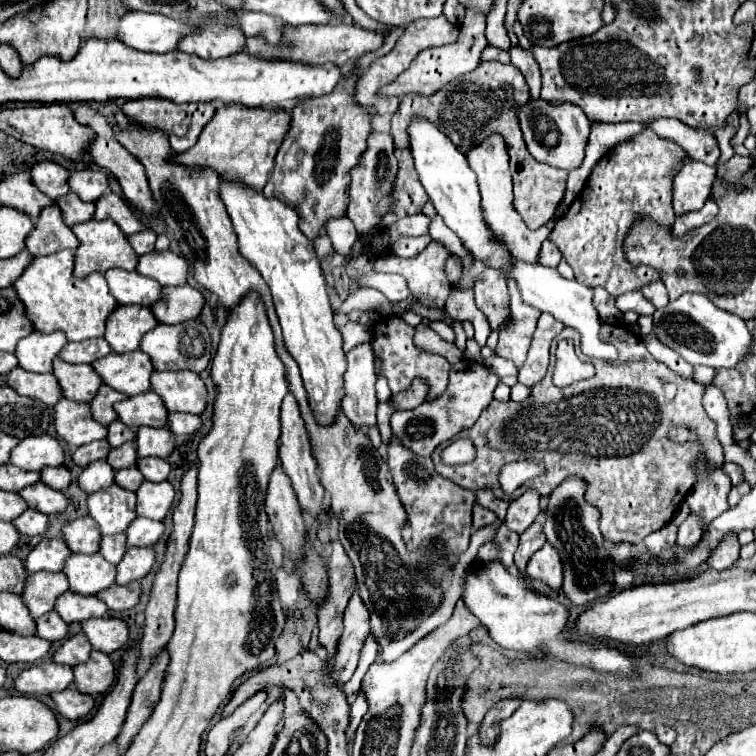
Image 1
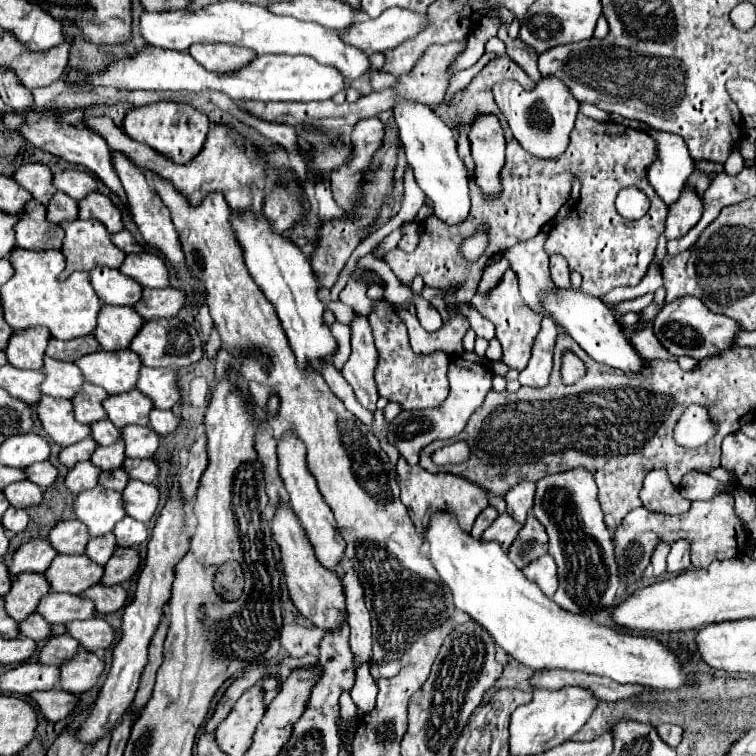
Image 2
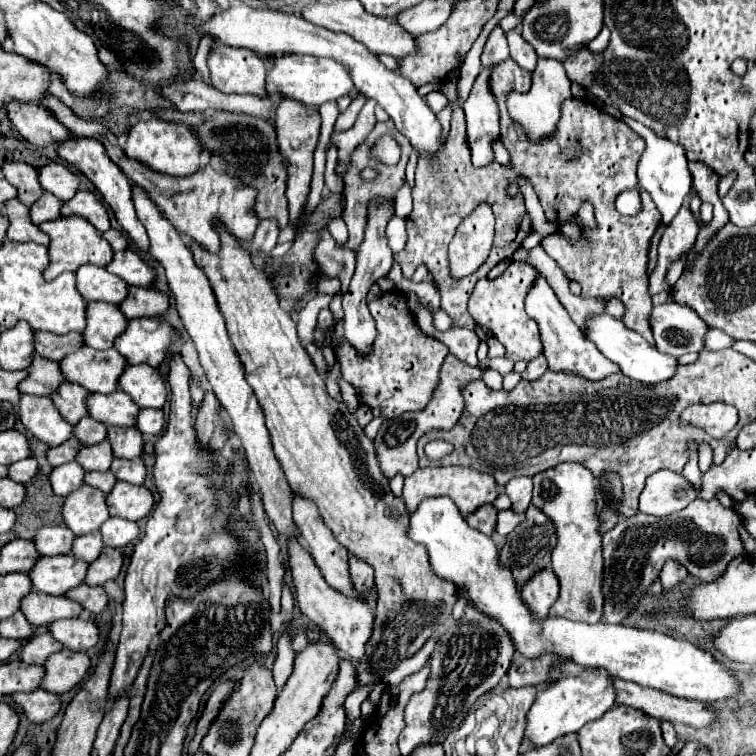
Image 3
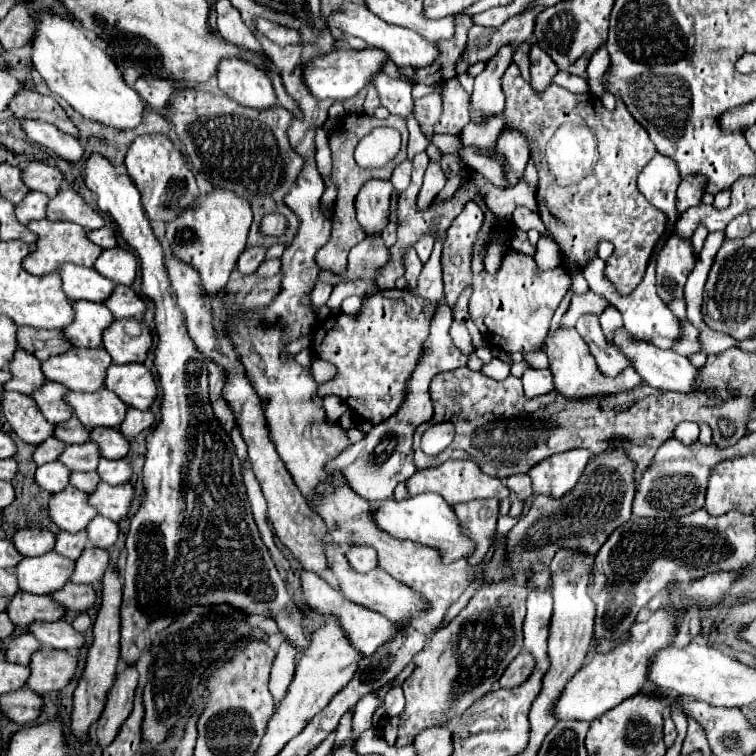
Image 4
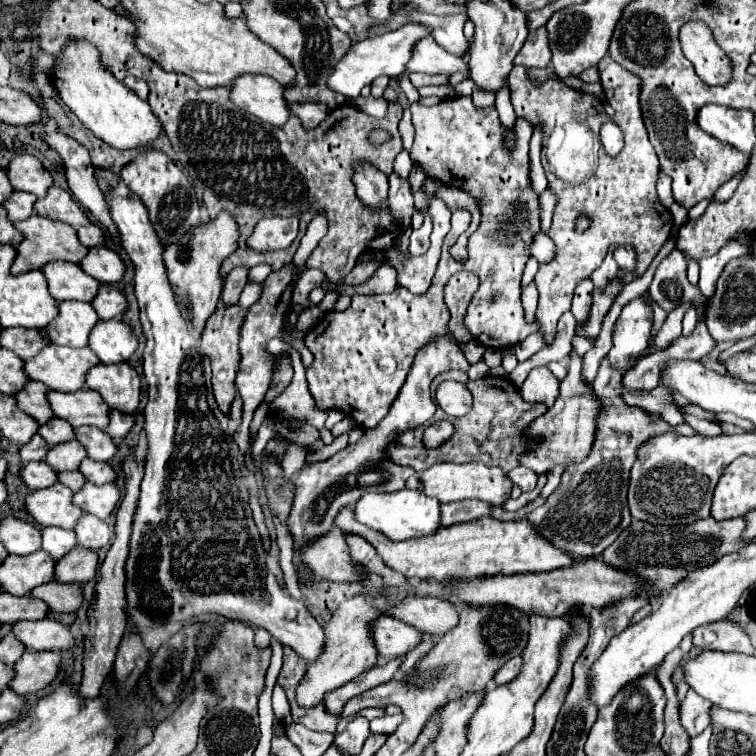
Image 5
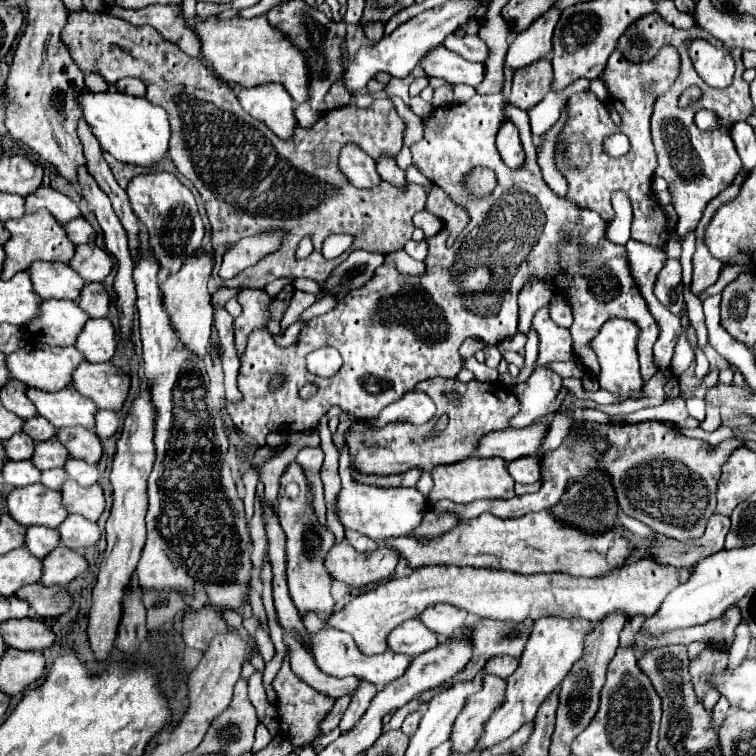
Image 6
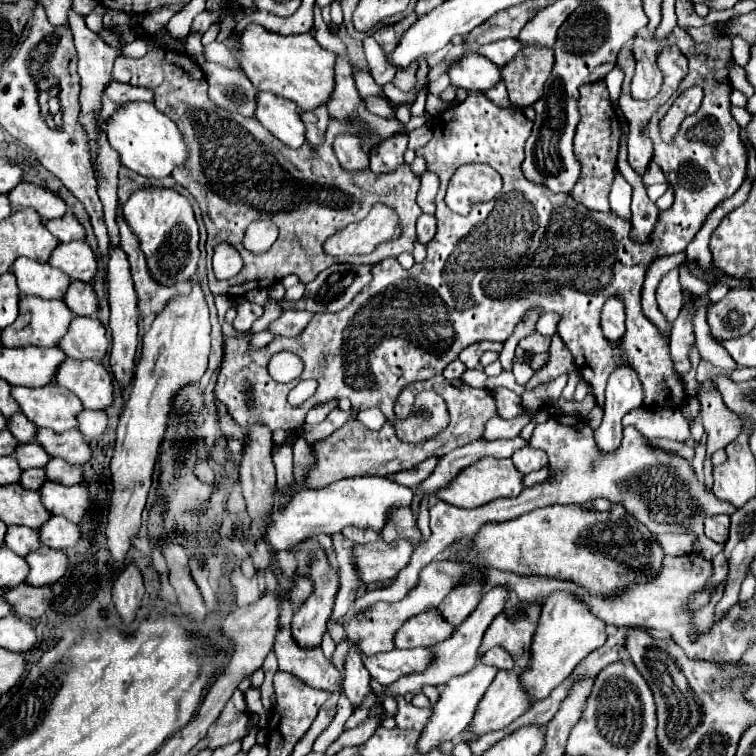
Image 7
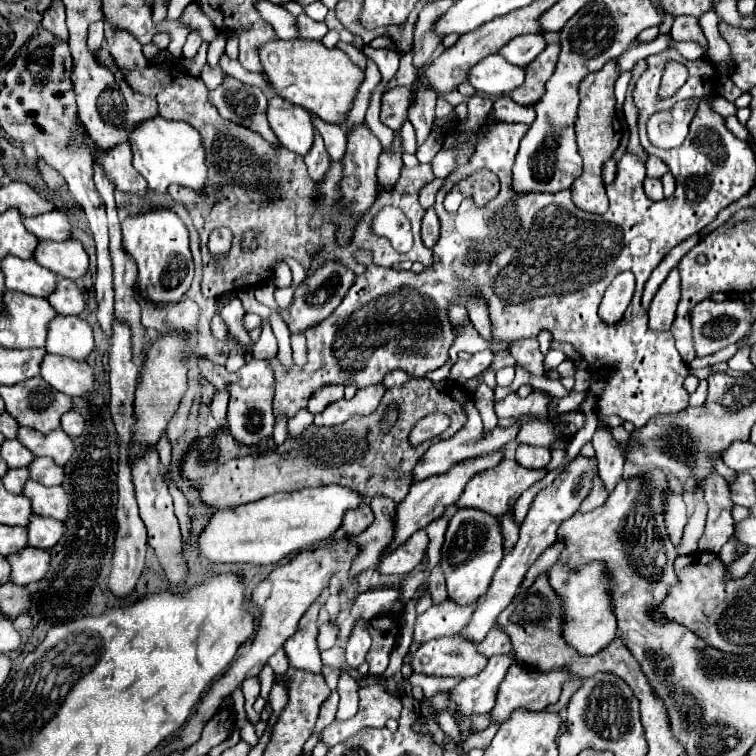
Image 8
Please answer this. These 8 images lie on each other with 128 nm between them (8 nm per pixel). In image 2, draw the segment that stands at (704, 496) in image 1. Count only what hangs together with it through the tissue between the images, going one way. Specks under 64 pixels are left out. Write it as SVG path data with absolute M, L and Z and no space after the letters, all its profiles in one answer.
M720 494L714 496L712 500L694 500L684 516L672 516L672 518L662 518L662 514L648 512L646 508L632 510L622 520L620 528L614 530L614 542L616 542L614 550L616 550L616 562L624 590L630 590L638 580L642 580L642 574L650 564L652 552L658 542L674 544L676 540L686 540L690 544L692 566L708 568L714 560L734 558L740 552L736 538L736 532L740 528L742 528L742 520L734 512L734 500L730 494Z

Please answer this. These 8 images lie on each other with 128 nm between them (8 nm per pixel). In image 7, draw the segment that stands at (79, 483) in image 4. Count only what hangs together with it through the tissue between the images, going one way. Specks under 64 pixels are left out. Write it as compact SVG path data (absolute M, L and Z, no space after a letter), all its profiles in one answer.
M32 468L32 470L24 470L18 482L22 484L22 488L38 490L46 482L46 476L44 476L44 470L42 468Z

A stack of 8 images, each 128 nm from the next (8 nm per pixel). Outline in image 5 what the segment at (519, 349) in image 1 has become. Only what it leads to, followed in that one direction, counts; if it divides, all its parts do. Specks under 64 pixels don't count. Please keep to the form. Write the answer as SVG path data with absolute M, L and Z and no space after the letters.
M454 98L454 100L444 100L430 108L422 104L412 104L410 110L412 110L412 124L416 128L414 146L410 150L412 162L420 166L428 178L442 180L446 176L442 184L448 184L448 174L450 174L452 184L456 182L460 190L470 194L478 202L478 208L482 214L480 228L468 238L468 260L462 262L464 270L472 270L480 278L480 288L476 290L474 298L468 304L464 326L486 348L504 348L506 344L518 344L530 334L539 331L536 321L532 324L527 323L521 300L522 270L530 256L530 244L534 236L540 232L540 202L538 202L538 194L532 190L530 158L528 158L532 124L528 124L528 120L520 120L520 118L516 120L514 124L516 150L506 152L502 148L502 126L494 106L478 110L472 98Z

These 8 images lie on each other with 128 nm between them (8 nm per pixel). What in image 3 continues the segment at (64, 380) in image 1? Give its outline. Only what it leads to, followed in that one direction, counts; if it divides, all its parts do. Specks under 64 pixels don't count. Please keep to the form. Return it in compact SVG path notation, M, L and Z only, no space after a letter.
M32 354L32 364L28 368L28 378L24 378L18 388L22 394L50 396L60 384L64 376L58 368L58 362L52 362L40 354Z

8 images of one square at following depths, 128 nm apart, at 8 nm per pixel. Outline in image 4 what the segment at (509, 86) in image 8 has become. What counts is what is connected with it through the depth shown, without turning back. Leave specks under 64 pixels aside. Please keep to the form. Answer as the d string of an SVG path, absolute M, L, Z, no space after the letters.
M344 4L344 8L330 16L328 18L328 26L330 28L338 28L338 30L344 30L352 36L358 36L362 38L368 46L376 46L376 48L382 48L384 52L388 52L388 56L392 56L392 62L398 66L398 68L426 68L432 64L432 60L436 60L436 56L440 56L436 44L424 40L418 32L414 30L408 30L404 26L394 26L394 24L388 24L384 22L382 18L378 18L376 14L372 14L366 6L360 6L360 4Z

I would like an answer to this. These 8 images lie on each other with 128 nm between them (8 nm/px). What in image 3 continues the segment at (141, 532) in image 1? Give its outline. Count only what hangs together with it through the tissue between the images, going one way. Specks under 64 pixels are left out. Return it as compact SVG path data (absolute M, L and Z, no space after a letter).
M108 518L108 524L104 524L100 532L102 532L104 546L122 548L140 536L140 526L138 522L130 522L124 518Z

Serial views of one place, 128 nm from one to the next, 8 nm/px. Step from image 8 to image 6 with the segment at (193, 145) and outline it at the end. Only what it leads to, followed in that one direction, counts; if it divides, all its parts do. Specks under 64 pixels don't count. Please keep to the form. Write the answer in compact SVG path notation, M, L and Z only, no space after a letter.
M118 92L106 94L82 94L80 106L84 120L92 126L94 136L100 140L104 152L112 154L118 162L132 164L138 168L154 168L168 152L170 124L164 108L150 104L146 98L126 96Z

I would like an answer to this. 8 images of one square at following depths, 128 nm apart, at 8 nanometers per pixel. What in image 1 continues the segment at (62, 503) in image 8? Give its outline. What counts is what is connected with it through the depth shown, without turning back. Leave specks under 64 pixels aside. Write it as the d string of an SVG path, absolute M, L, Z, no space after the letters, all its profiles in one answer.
M144 480L140 484L140 488L136 490L136 514L138 516L144 516L144 518L152 518L152 520L164 520L164 516L168 514L170 506L172 506L172 500L174 500L174 488L170 482L148 482Z

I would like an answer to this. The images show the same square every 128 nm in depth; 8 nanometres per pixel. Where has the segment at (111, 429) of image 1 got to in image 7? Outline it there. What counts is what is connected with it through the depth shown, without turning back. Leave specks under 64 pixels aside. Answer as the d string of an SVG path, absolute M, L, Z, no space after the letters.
M16 412L8 418L8 430L12 436L16 436L18 442L32 442L36 434L36 426L26 416L22 416L22 412Z

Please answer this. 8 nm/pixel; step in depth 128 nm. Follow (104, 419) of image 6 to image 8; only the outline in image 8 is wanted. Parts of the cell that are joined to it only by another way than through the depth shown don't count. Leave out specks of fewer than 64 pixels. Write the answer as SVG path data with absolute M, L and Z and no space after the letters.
M70 410L70 412L66 412L66 414L62 416L60 428L62 428L70 438L76 438L76 436L80 436L82 430L84 430L84 418L82 418L78 412Z

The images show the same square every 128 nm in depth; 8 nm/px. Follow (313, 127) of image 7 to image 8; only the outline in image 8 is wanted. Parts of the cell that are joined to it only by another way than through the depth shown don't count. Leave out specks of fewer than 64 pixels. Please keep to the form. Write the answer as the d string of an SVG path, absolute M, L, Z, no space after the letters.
M316 132L316 138L314 138L312 152L308 152L308 156L304 156L304 162L308 166L308 174L314 182L320 182L328 174L330 156L328 156L328 152L324 148L324 142L322 142L322 136L318 132Z

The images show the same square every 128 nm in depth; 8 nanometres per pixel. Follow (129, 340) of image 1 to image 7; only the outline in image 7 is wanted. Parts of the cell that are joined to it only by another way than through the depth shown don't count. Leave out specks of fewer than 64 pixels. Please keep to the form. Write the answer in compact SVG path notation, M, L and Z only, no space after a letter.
M20 296L18 322L30 324L32 346L56 346L66 334L72 312L62 300L44 300L36 296Z

